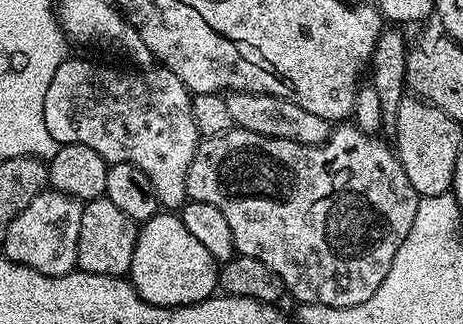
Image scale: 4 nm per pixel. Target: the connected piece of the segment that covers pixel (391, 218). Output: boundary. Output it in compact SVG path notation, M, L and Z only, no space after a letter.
M341 124L330 129L329 139L318 146L295 144L291 140L275 140L259 136L255 132L234 128L226 134L198 141L191 168L187 168L187 199L203 200L203 204L212 204L214 208L219 208L219 212L223 212L223 217L231 227L231 240L235 240L236 253L263 260L263 264L267 264L267 268L271 268L271 272L275 272L275 276L283 280L290 299L298 298L296 301L301 304L327 304L331 308L351 308L375 296L379 284L387 280L387 272L391 272L391 260L395 260L399 244L407 240L407 232L411 232L411 224L415 224L415 212L419 209L419 195L415 188L411 188L411 180L407 180L407 172L403 172L403 164L397 159L396 149L388 141L380 142L379 139L381 138L372 134L364 134L355 124Z

